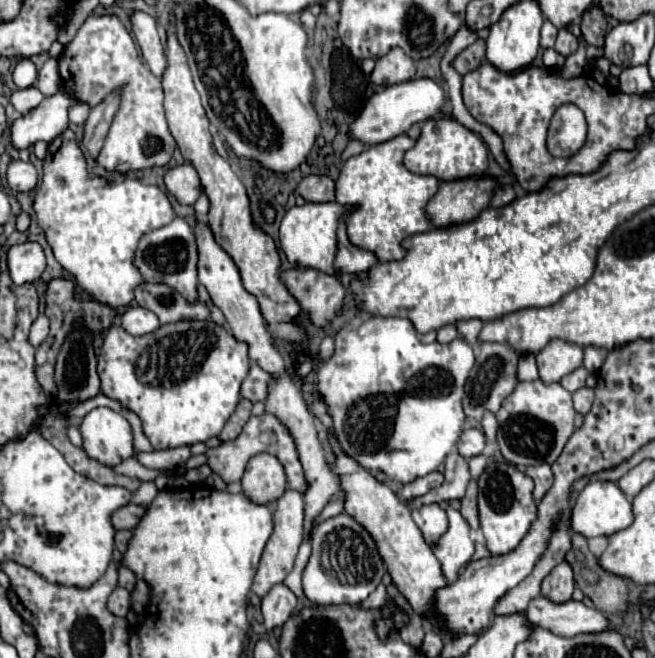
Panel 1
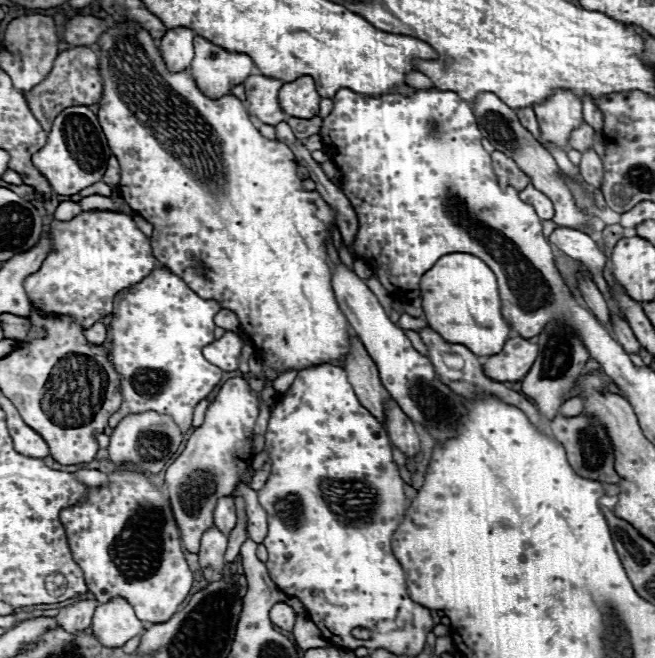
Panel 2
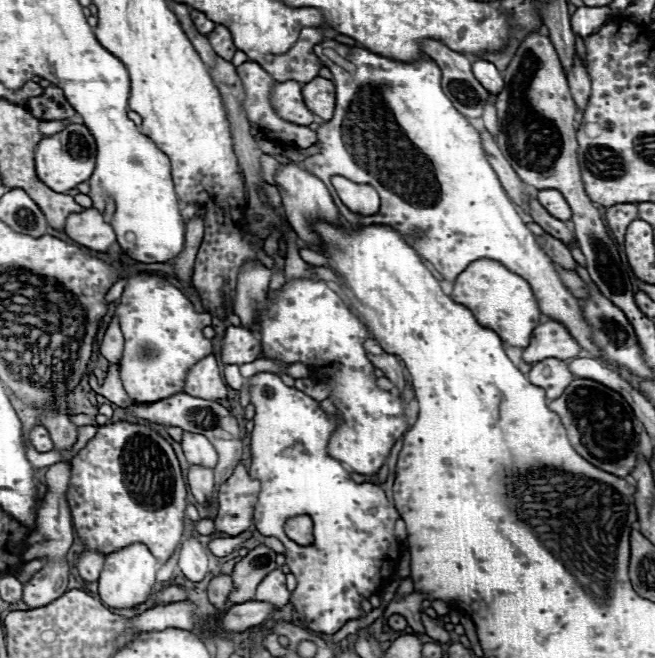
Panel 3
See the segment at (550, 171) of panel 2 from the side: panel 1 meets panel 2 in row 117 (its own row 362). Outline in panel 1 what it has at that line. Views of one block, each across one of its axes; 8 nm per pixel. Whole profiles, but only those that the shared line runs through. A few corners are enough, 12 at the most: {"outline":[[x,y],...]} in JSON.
{"outline":[[480,344],[466,380],[466,422],[498,412],[516,380],[518,354]]}

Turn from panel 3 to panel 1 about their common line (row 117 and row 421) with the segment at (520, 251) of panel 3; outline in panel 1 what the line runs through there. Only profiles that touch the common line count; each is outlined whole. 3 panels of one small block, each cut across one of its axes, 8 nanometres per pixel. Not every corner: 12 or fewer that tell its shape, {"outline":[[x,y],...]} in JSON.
{"outline":[[406,318],[316,372],[340,448],[408,484],[464,430],[474,350]]}

